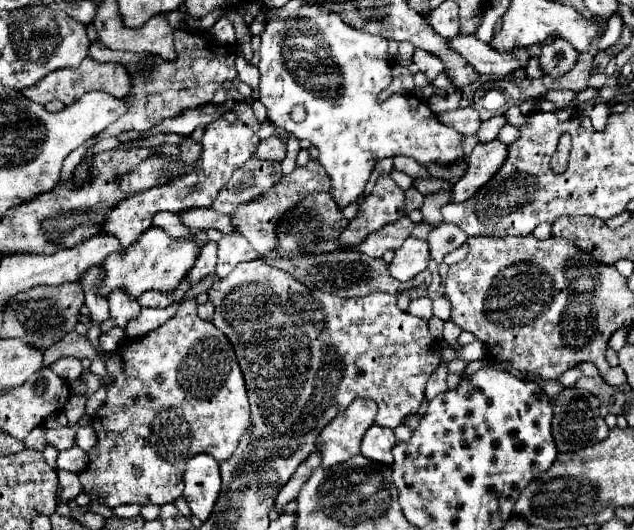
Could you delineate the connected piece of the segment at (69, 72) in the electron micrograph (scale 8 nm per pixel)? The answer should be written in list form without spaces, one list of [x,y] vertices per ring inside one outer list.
[[[85,58],[77,68],[61,68],[57,72],[51,72],[49,76],[41,78],[37,84],[21,90],[25,98],[37,102],[37,104],[47,104],[51,100],[61,100],[63,104],[73,104],[73,100],[79,100],[83,94],[91,90],[103,90],[107,94],[113,94],[115,98],[123,98],[129,92],[129,74],[125,72],[123,64],[99,64],[93,58]]]

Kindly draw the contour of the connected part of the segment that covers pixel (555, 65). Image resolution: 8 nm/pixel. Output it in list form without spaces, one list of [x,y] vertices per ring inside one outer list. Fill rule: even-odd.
[[[561,38],[549,44],[543,44],[540,53],[537,60],[541,64],[543,74],[553,76],[553,78],[571,70],[571,66],[577,60],[577,50],[567,40],[561,40]]]

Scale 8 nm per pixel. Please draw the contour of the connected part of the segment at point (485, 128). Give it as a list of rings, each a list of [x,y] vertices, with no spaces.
[[[495,116],[495,118],[491,118],[491,120],[485,120],[485,122],[481,122],[481,126],[479,126],[479,132],[477,132],[477,138],[479,138],[479,142],[489,142],[489,140],[493,140],[493,138],[497,138],[497,134],[499,134],[499,128],[505,124],[505,118],[503,116]]]

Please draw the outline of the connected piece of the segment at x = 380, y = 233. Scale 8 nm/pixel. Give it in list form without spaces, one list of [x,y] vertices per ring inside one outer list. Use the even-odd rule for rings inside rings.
[[[403,216],[401,220],[387,224],[385,228],[379,228],[377,232],[371,232],[367,236],[367,240],[361,242],[359,250],[365,252],[367,256],[381,258],[385,250],[397,250],[407,236],[415,236],[415,238],[425,240],[427,234],[431,232],[431,228],[433,226],[429,222],[413,222],[407,216]]]

